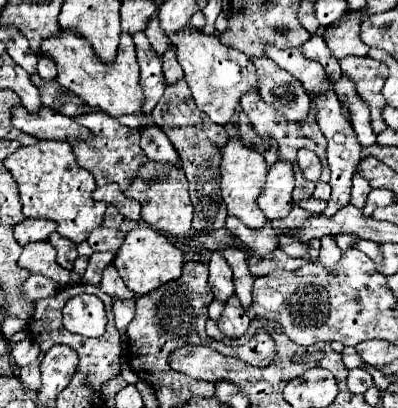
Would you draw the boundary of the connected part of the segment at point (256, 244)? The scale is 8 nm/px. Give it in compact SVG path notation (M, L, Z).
M228 217L226 227L252 251L252 255L268 255L274 249L278 249L278 235L272 229L272 223L266 221L262 229L248 229L244 223L238 221L238 217Z

